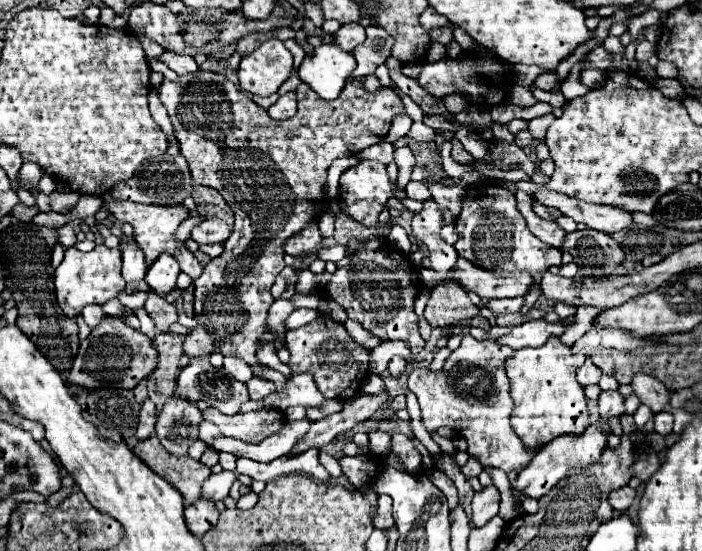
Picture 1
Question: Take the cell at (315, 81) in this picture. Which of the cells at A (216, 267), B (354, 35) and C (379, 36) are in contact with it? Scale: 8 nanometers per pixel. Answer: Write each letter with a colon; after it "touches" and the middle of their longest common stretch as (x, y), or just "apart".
A: touches (321, 96)
B: touches (341, 47)
C: touches (355, 62)

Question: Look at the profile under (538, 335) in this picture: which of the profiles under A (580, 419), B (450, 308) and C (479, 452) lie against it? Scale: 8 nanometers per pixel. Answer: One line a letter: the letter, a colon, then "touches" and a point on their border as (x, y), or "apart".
A: touches (539, 346)
B: apart
C: touches (506, 345)

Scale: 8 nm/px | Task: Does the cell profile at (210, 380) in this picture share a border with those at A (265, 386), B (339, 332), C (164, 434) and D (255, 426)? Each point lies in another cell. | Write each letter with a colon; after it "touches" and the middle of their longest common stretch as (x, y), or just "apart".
A: touches (248, 391)
B: apart
C: touches (186, 398)
D: touches (223, 412)

